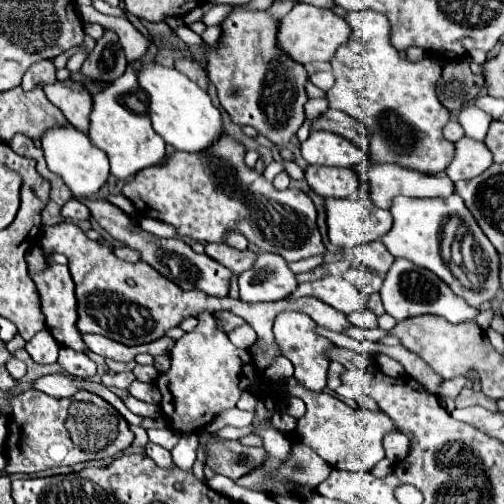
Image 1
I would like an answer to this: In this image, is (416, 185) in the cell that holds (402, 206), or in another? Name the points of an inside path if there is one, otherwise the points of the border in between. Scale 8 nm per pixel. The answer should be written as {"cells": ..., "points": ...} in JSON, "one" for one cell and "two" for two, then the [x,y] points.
{"cells":"two","points":[[389,210],[392,200],[397,195],[416,198],[446,198],[446,196],[451,196],[454,192]]}

